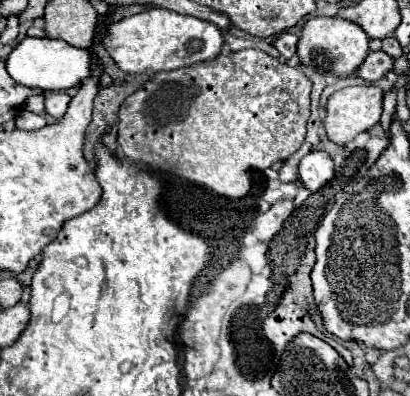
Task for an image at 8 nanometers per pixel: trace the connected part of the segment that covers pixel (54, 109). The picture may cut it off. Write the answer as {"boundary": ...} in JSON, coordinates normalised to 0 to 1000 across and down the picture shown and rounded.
{"boundary":[[[112,232],[107,237],[107,268],[112,268],[112,288],[122,288],[127,298],[151,298],[161,273],[166,273],[171,242],[161,232]]]}

